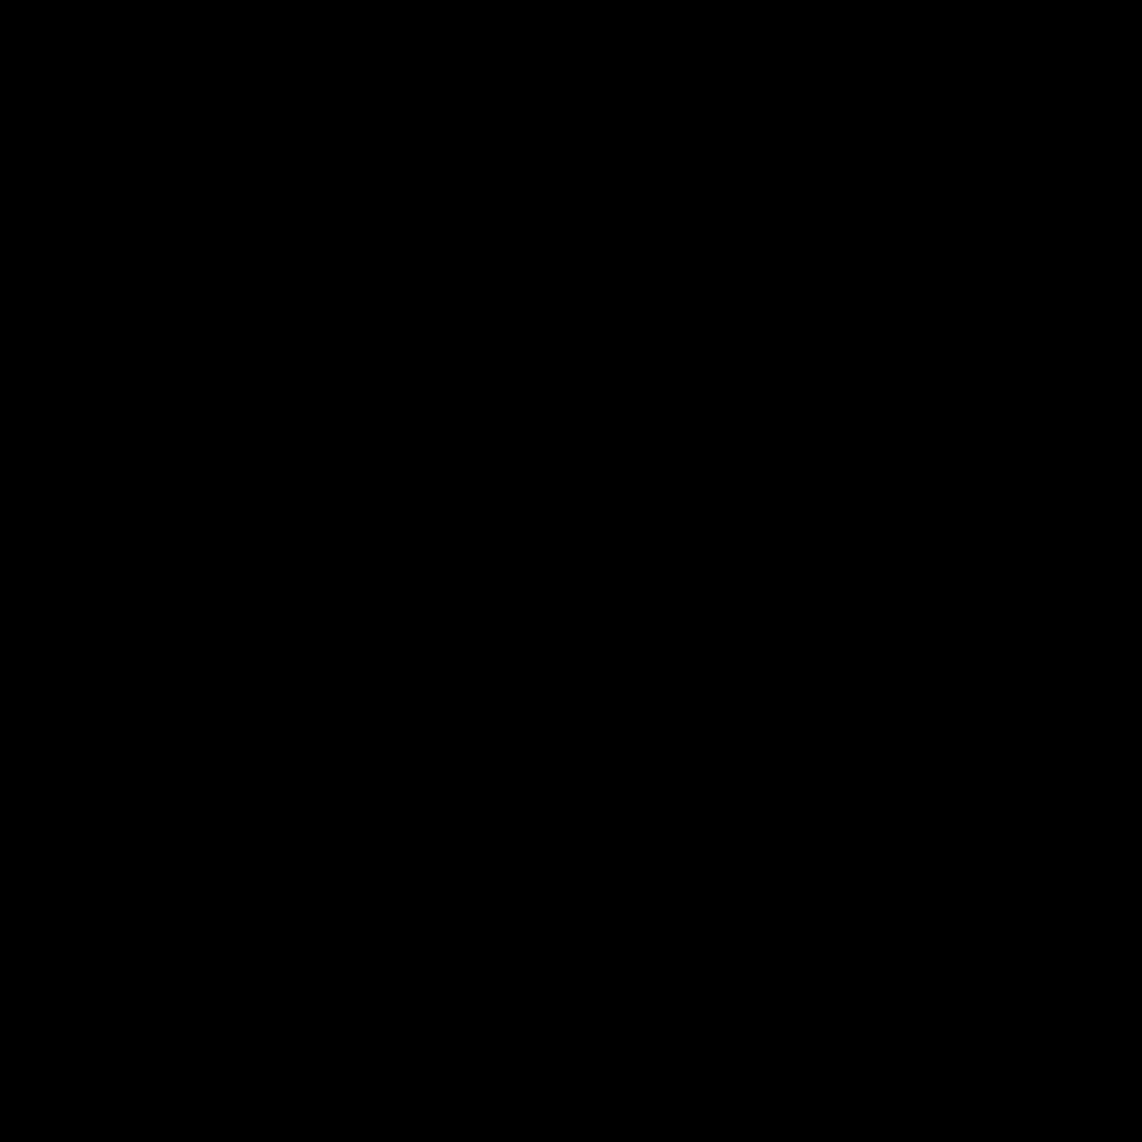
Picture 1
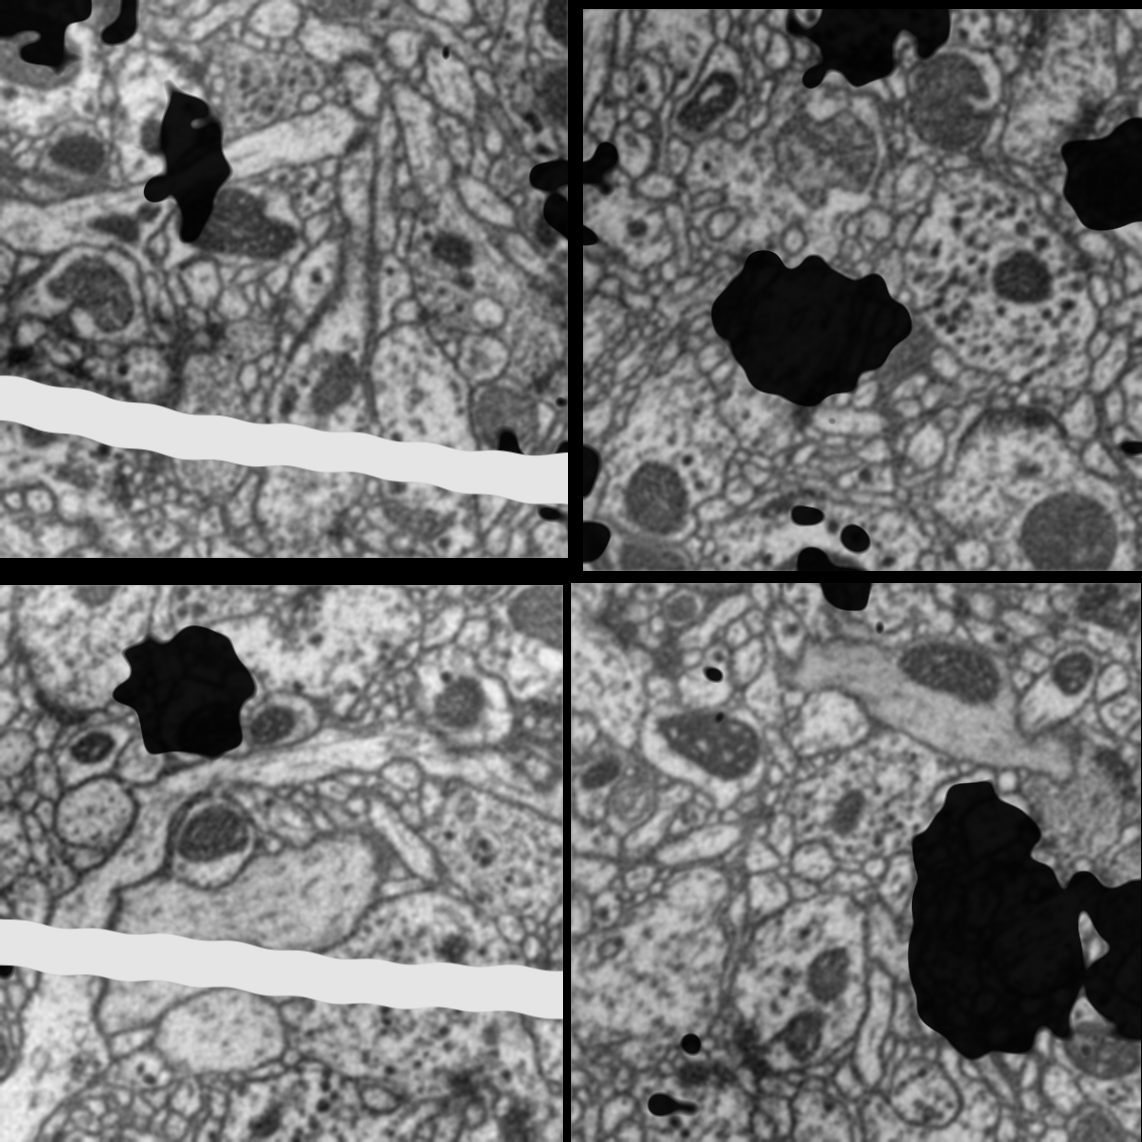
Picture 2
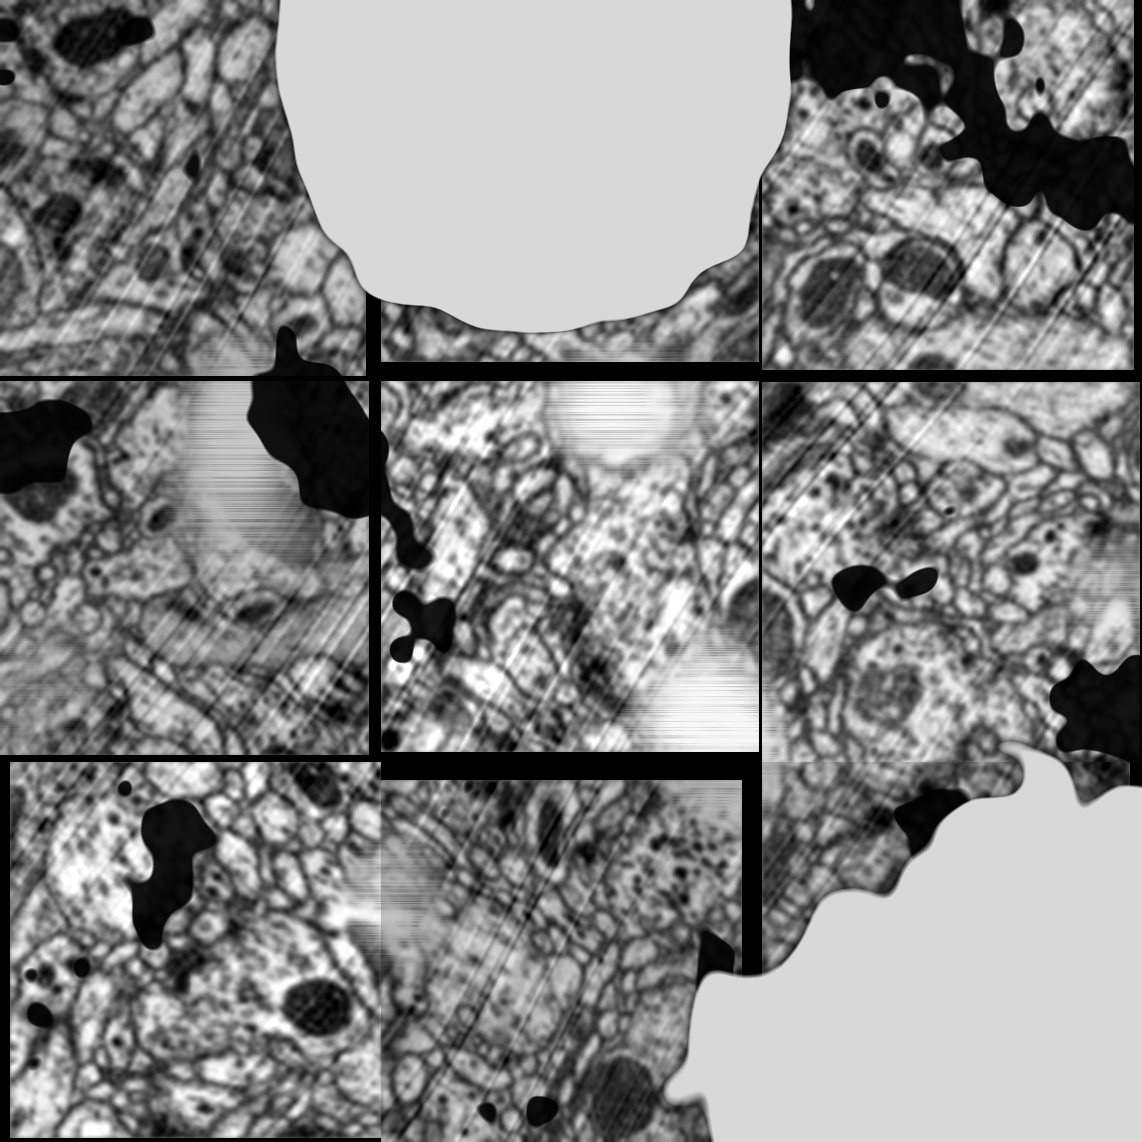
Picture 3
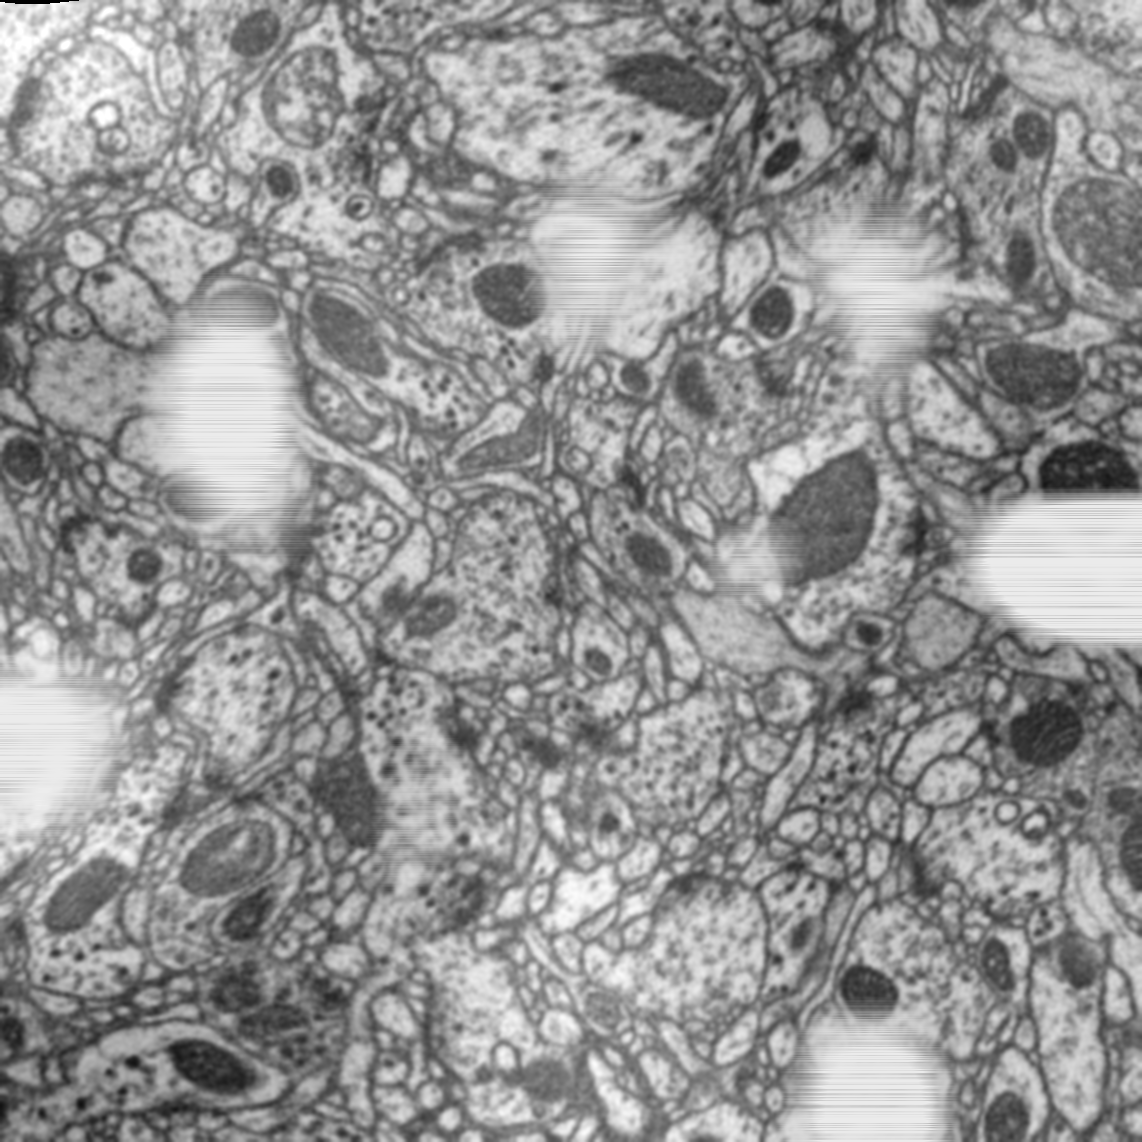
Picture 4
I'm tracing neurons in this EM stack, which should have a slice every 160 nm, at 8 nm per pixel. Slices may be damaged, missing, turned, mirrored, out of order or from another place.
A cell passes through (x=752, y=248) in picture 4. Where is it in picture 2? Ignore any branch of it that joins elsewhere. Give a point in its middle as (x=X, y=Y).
(x=202, y=279)

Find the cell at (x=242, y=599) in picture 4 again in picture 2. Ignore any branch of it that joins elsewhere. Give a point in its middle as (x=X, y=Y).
(x=287, y=1139)

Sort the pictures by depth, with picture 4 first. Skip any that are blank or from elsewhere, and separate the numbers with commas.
4, 3, 2

